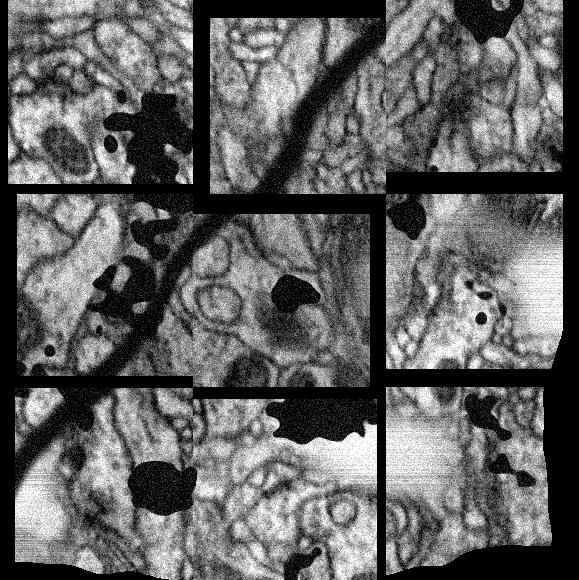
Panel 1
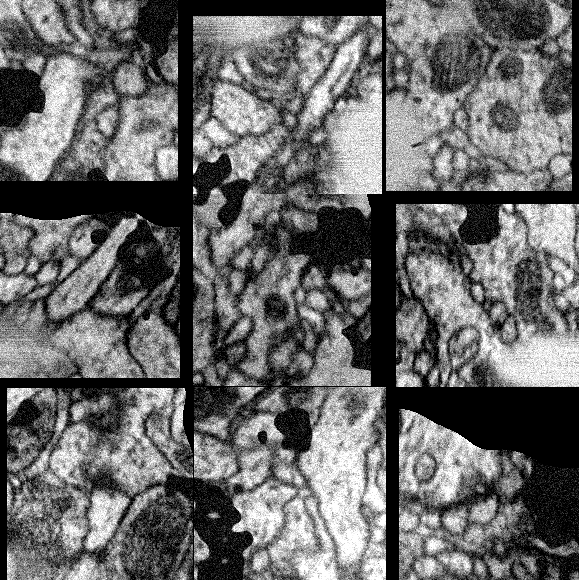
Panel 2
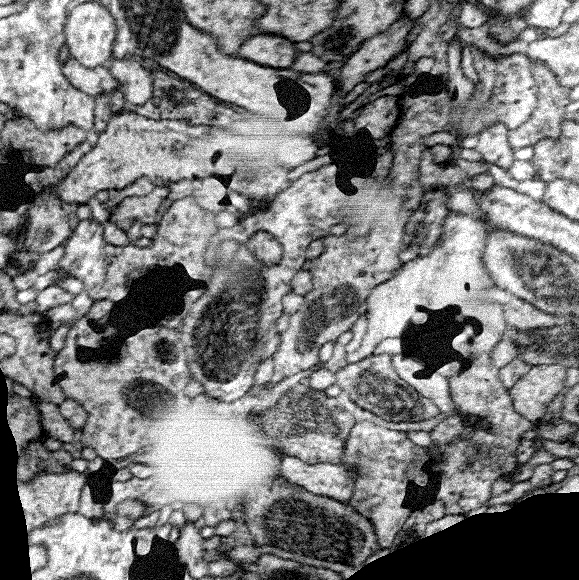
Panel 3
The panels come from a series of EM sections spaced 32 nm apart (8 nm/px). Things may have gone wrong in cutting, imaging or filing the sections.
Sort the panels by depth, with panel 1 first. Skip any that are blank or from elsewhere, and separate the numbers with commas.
1, 2, 3

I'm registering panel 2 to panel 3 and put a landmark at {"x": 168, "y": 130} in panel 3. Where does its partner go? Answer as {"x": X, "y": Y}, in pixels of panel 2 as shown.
{"x": 333, "y": 411}

